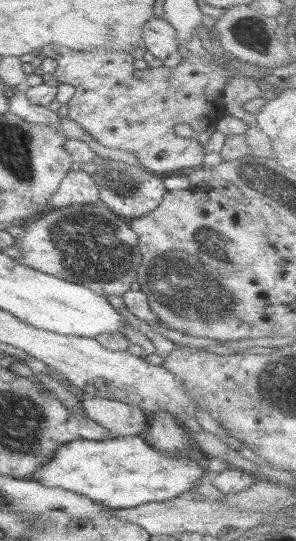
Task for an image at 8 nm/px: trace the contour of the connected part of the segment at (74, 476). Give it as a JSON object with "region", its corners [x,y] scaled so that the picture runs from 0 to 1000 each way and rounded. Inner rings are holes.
{"region":[[[463,804],[341,815],[243,813],[203,824],[155,858],[132,861],[105,887],[297,917],[378,943],[432,941],[645,915],[672,893],[696,887],[686,850],[666,835],[581,848]]]}

